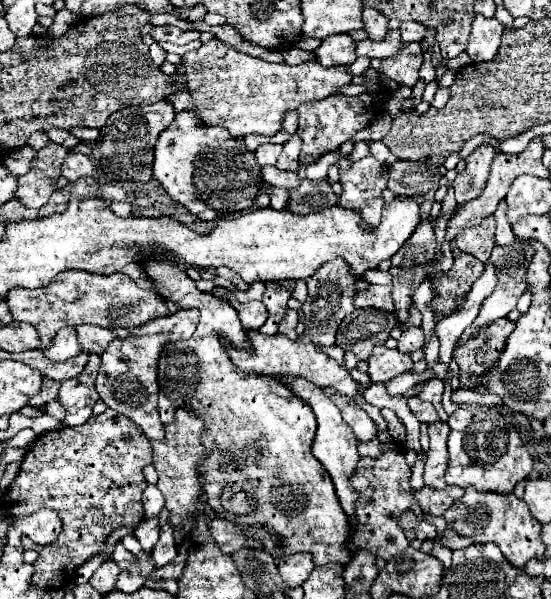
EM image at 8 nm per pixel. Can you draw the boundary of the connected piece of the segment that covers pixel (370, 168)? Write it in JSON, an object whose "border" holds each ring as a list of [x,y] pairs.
{"border":[[[342,156],[338,166],[342,184],[338,206],[360,212],[368,224],[376,226],[384,208],[380,194],[388,182],[388,168],[374,156],[366,156],[358,162],[350,162],[348,156]]]}

